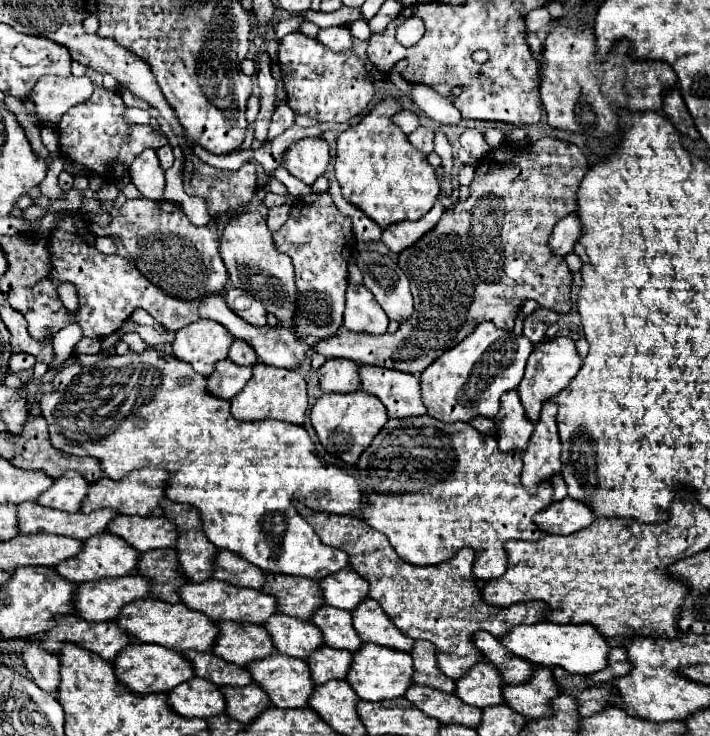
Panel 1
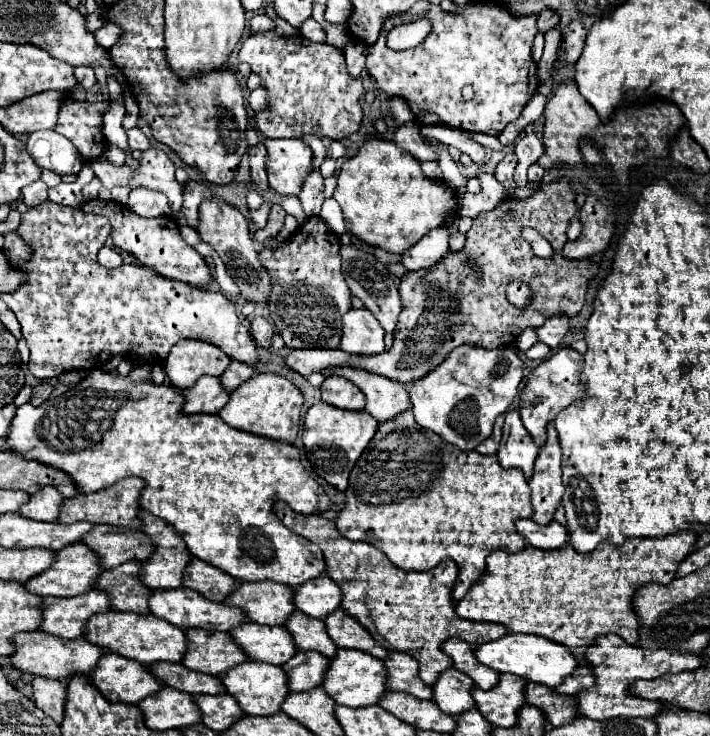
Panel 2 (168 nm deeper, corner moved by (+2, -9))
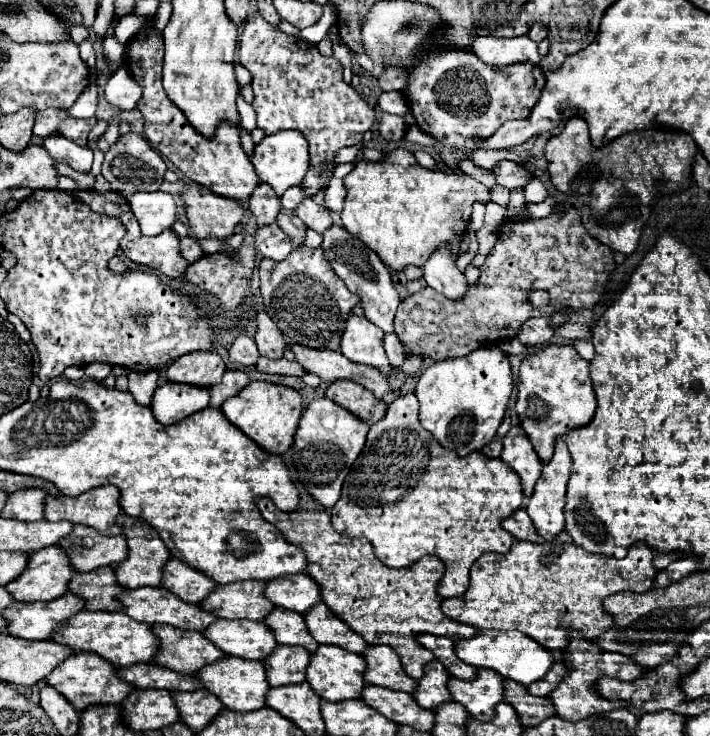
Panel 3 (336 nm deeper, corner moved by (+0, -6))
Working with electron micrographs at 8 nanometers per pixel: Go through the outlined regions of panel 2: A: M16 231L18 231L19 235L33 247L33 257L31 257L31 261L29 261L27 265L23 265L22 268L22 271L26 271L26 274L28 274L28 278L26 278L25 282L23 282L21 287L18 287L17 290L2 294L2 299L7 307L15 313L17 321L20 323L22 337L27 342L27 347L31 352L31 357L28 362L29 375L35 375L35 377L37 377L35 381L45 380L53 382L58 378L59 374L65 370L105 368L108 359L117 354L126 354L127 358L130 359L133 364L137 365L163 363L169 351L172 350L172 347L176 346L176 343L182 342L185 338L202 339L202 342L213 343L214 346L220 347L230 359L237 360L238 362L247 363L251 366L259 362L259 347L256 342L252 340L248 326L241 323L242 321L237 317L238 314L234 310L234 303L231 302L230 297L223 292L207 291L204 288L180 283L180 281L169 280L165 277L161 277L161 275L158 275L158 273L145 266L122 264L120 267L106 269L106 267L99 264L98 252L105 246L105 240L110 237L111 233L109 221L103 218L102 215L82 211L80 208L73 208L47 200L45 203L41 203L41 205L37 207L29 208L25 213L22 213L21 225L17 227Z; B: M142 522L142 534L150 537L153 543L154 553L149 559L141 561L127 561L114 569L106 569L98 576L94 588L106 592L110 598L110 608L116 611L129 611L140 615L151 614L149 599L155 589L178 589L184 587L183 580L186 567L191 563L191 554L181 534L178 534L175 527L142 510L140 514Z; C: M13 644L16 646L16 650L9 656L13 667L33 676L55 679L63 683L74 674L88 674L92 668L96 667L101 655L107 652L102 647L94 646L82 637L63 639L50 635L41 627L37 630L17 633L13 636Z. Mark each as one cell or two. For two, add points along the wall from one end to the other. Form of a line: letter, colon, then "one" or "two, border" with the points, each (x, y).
A: one
B: two, border (142, 562), (139, 571), (140, 579), (153, 590)
C: one

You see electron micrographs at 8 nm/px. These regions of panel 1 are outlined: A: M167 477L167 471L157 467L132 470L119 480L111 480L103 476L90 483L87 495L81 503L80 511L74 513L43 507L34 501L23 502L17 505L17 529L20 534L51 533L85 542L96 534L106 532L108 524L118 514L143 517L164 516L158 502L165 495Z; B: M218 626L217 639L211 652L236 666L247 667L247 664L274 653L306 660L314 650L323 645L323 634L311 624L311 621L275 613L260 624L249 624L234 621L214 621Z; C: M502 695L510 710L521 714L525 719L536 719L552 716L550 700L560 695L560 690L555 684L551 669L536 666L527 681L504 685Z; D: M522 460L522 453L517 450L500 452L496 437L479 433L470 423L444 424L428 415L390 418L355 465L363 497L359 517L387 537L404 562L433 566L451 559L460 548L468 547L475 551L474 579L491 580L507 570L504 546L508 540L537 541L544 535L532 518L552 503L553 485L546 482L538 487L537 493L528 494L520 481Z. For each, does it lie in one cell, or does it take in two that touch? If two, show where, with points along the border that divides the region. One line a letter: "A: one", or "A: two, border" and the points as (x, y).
A: two, border (80, 511), (88, 513), (94, 509), (107, 507), (114, 509), (118, 513)
B: two, border (262, 625), (270, 639), (276, 652)
C: one
D: one

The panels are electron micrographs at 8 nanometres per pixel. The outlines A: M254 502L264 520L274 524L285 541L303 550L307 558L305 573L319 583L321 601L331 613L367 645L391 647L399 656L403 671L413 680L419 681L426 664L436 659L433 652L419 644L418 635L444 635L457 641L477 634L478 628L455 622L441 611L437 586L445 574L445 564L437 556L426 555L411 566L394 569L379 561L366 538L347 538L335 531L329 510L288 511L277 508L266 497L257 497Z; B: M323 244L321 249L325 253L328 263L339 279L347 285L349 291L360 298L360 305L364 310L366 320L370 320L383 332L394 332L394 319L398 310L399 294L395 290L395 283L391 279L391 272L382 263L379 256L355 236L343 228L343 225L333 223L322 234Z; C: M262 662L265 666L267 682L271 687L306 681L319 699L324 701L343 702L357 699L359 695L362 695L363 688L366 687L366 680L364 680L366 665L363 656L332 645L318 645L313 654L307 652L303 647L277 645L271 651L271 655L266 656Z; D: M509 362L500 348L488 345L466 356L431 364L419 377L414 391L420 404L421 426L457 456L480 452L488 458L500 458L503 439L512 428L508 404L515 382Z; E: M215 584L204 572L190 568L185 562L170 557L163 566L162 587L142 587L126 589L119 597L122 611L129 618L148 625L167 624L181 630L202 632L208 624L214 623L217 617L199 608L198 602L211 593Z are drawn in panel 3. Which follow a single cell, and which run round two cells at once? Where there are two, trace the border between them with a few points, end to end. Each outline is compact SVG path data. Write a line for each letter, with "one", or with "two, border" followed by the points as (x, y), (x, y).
A: one
B: one
C: two, border (311, 654), (304, 671), (305, 680)
D: two, border (508, 412), (496, 430), (494, 437), (480, 451)
E: two, border (161, 587), (174, 593), (184, 601), (197, 604)

